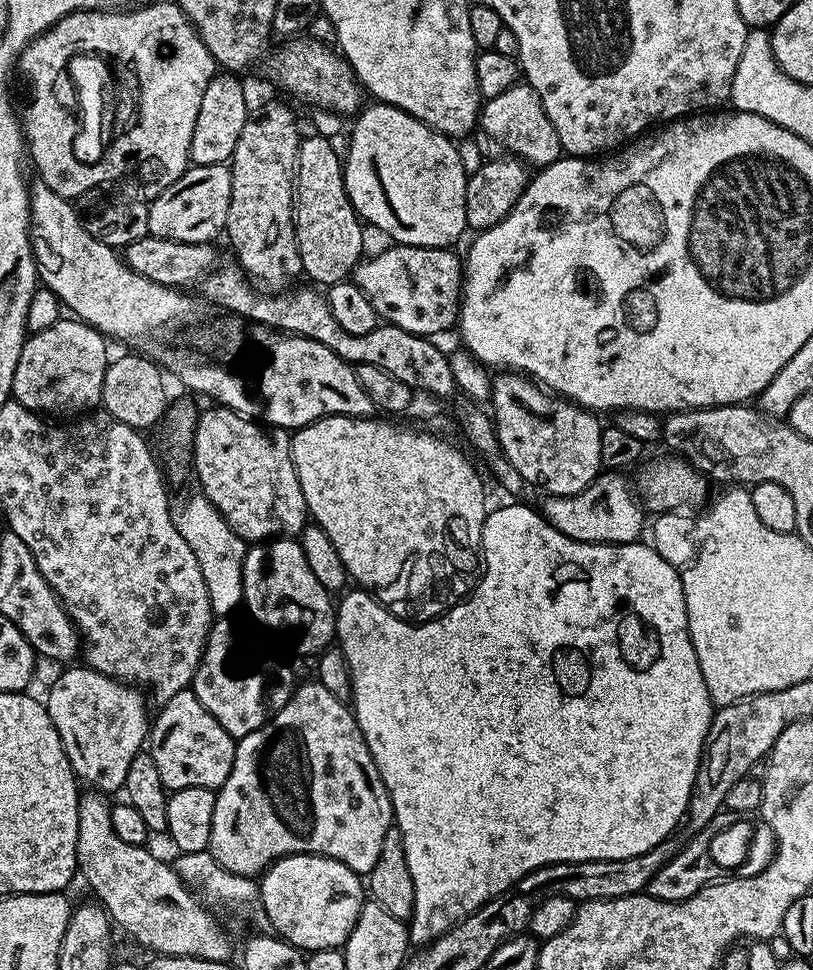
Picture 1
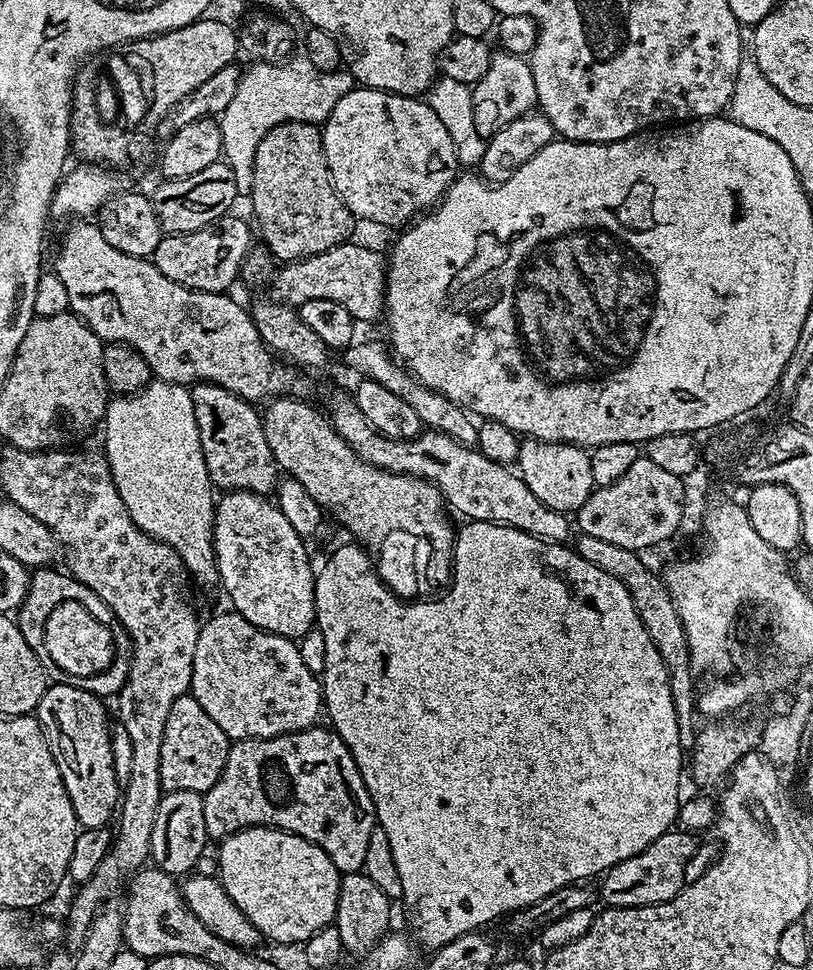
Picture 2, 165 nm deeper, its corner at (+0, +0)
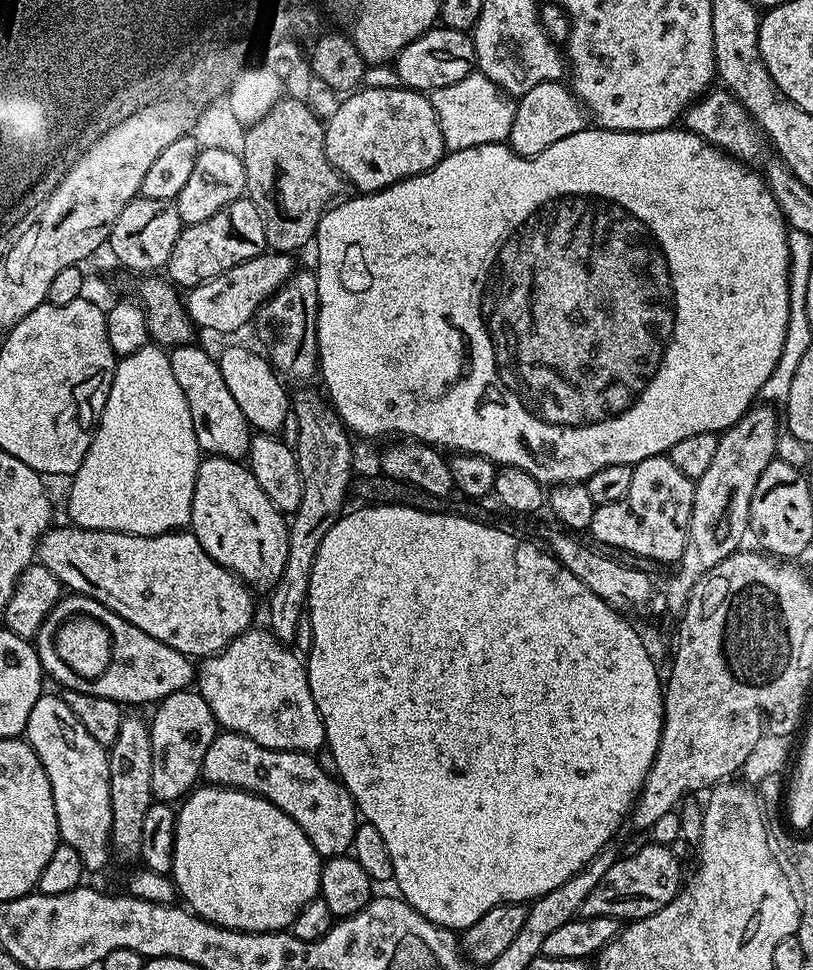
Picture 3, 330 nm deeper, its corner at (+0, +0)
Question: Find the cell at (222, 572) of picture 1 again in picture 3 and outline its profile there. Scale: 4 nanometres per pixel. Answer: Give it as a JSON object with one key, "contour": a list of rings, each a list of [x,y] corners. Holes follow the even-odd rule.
{"contour":[[[150,342],[142,350],[129,356],[121,356],[116,361],[114,382],[110,386],[106,406],[102,410],[99,425],[90,442],[90,450],[86,450],[86,458],[82,462],[82,466],[70,480],[72,489],[68,492],[68,516],[72,520],[69,521],[77,528],[89,528],[103,532],[125,532],[131,536],[160,536],[163,532],[187,529],[192,523],[194,482],[201,459],[200,443],[194,434],[194,422],[190,418],[190,406],[186,406],[186,394],[182,394],[182,386],[178,386],[178,381],[174,379],[174,370],[170,370],[170,355],[163,347]]]}

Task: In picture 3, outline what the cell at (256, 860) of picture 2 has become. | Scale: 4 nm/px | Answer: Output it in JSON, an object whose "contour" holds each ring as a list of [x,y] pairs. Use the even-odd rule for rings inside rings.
{"contour":[[[197,786],[184,797],[176,812],[176,833],[174,834],[174,854],[172,855],[170,876],[176,885],[179,899],[196,915],[212,924],[223,928],[233,928],[236,932],[278,932],[287,929],[302,908],[319,897],[321,867],[322,857],[314,850],[310,838],[306,838],[306,834],[302,834],[298,822],[294,822],[294,818],[290,818],[282,810],[278,810],[278,806],[274,806],[274,802],[261,796],[255,796],[252,792],[246,792],[239,788]]]}

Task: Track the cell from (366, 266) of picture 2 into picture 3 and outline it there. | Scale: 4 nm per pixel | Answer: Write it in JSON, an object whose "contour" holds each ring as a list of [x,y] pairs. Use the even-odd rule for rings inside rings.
{"contour":[[[265,250],[260,255],[218,274],[205,284],[187,289],[188,316],[197,329],[209,328],[212,332],[236,332],[253,323],[260,309],[271,300],[276,291],[297,271],[298,264],[286,252]]]}

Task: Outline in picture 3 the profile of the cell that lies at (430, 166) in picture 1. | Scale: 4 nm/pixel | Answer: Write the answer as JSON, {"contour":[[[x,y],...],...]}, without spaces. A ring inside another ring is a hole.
{"contour":[[[403,86],[396,88],[368,88],[345,95],[336,108],[336,113],[324,124],[324,149],[326,158],[336,167],[345,181],[348,180],[360,194],[381,192],[391,184],[397,184],[411,176],[429,172],[439,160],[444,159],[444,130],[431,99],[423,92]]]}

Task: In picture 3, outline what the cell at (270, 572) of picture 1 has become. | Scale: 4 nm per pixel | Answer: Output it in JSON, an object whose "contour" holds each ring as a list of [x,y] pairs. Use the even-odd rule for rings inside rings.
{"contour":[[[225,456],[201,459],[194,482],[190,531],[214,562],[243,580],[249,589],[271,590],[282,578],[288,553],[286,516],[266,498],[266,490],[258,486],[258,478],[247,463]]]}

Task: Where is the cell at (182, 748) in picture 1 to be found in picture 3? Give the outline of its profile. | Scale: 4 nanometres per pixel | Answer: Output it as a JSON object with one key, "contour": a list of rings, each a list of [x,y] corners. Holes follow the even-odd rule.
{"contour":[[[185,690],[172,692],[166,699],[155,705],[156,713],[150,716],[152,730],[152,757],[154,758],[154,775],[150,777],[152,783],[152,799],[156,802],[183,801],[184,797],[197,787],[204,771],[204,759],[206,750],[210,750],[210,742],[218,734],[218,725],[210,706],[206,706],[206,698],[200,696],[199,691]]]}

